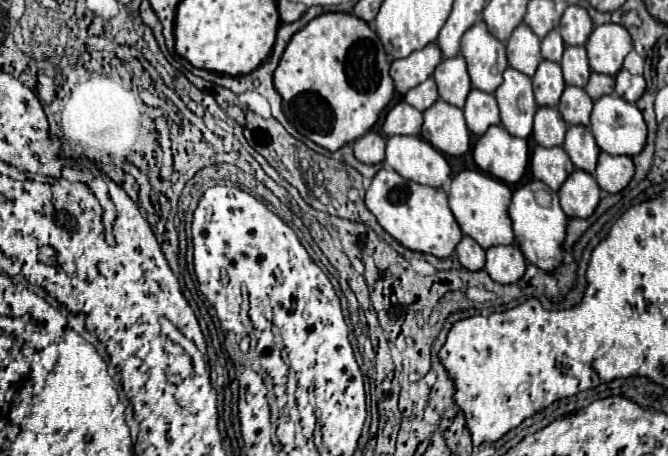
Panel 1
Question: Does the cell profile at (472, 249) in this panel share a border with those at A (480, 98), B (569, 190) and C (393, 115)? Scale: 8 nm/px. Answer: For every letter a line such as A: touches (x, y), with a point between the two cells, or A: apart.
A: apart
B: apart
C: apart

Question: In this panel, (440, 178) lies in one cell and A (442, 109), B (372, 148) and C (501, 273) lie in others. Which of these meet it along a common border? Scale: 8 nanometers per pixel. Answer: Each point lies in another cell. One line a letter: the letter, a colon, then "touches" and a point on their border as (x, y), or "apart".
A: touches (431, 144)
B: touches (384, 151)
C: apart

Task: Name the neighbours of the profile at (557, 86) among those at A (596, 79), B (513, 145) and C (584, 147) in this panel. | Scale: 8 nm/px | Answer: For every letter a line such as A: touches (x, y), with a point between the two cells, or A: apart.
A: apart
B: apart
C: apart

